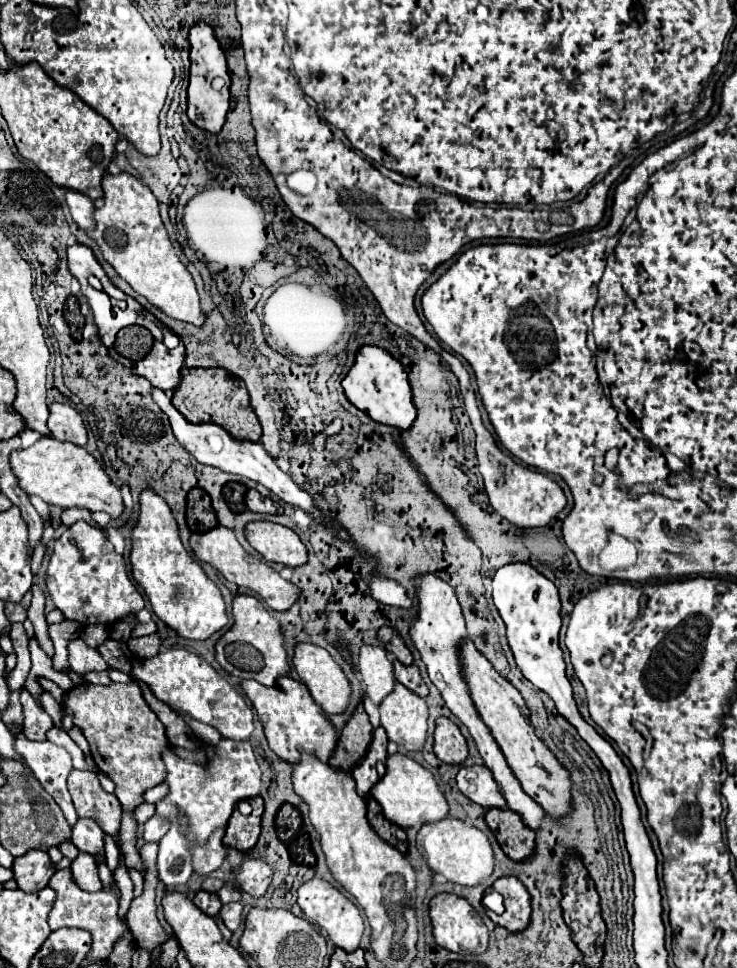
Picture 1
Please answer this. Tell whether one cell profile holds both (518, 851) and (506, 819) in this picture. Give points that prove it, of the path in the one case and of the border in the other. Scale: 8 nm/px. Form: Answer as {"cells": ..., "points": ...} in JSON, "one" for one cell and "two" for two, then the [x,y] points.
{"cells":"one","points":[[514,835]]}

